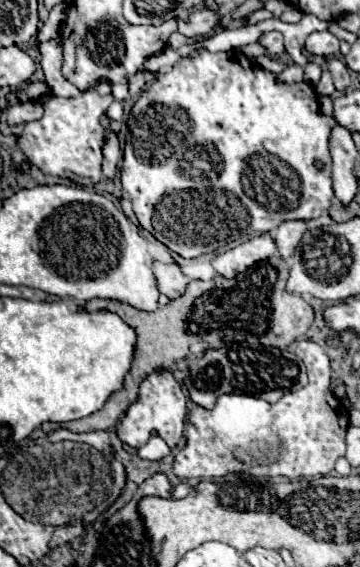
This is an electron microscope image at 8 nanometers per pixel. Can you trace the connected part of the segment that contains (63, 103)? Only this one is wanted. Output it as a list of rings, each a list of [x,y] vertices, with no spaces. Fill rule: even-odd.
[[[87,91],[81,97],[73,97],[73,99],[51,97],[45,103],[43,117],[23,125],[23,131],[17,137],[17,145],[25,153],[29,163],[39,167],[45,175],[63,177],[83,187],[93,187],[103,177],[101,175],[103,137],[107,137],[107,133],[118,133],[123,124],[111,120],[105,127],[101,123],[101,117],[105,115],[107,107],[113,101],[115,101],[113,95],[101,97],[97,91]]]

